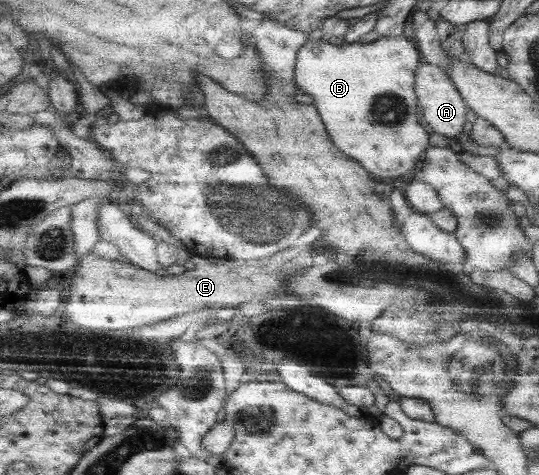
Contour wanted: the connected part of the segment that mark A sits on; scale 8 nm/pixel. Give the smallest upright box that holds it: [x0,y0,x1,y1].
[416,62,469,146]

